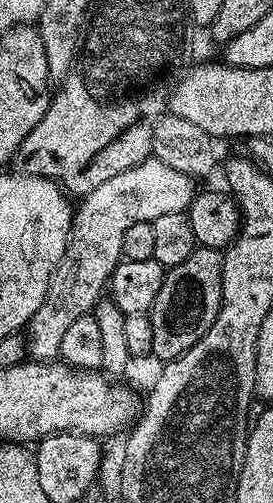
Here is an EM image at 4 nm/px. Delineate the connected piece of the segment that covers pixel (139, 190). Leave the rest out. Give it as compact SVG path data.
M151 158L116 174L116 178L108 178L108 182L96 186L96 190L87 194L79 203L82 205L77 205L74 222L70 226L70 238L66 241L66 249L60 262L50 276L50 285L44 302L40 302L40 308L36 310L26 328L27 351L33 359L55 359L60 354L61 339L64 338L68 326L72 326L76 318L93 313L95 304L103 299L104 289L110 283L114 267L120 263L124 230L128 230L128 226L136 226L136 222L145 220L153 222L156 218L160 218L160 214L186 212L196 195L194 184L196 184L195 177L180 173L164 162Z

